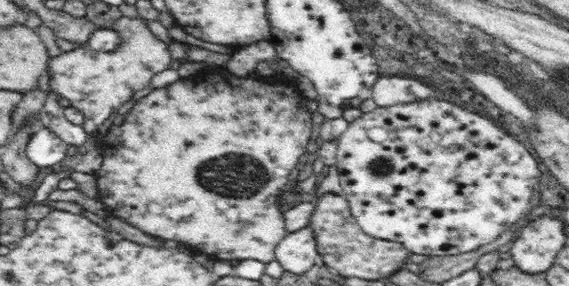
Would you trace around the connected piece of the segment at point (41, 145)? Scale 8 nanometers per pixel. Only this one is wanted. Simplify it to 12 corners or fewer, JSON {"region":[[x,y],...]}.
{"region":[[39,126],[26,155],[39,168],[52,167],[68,148],[54,132]]}

